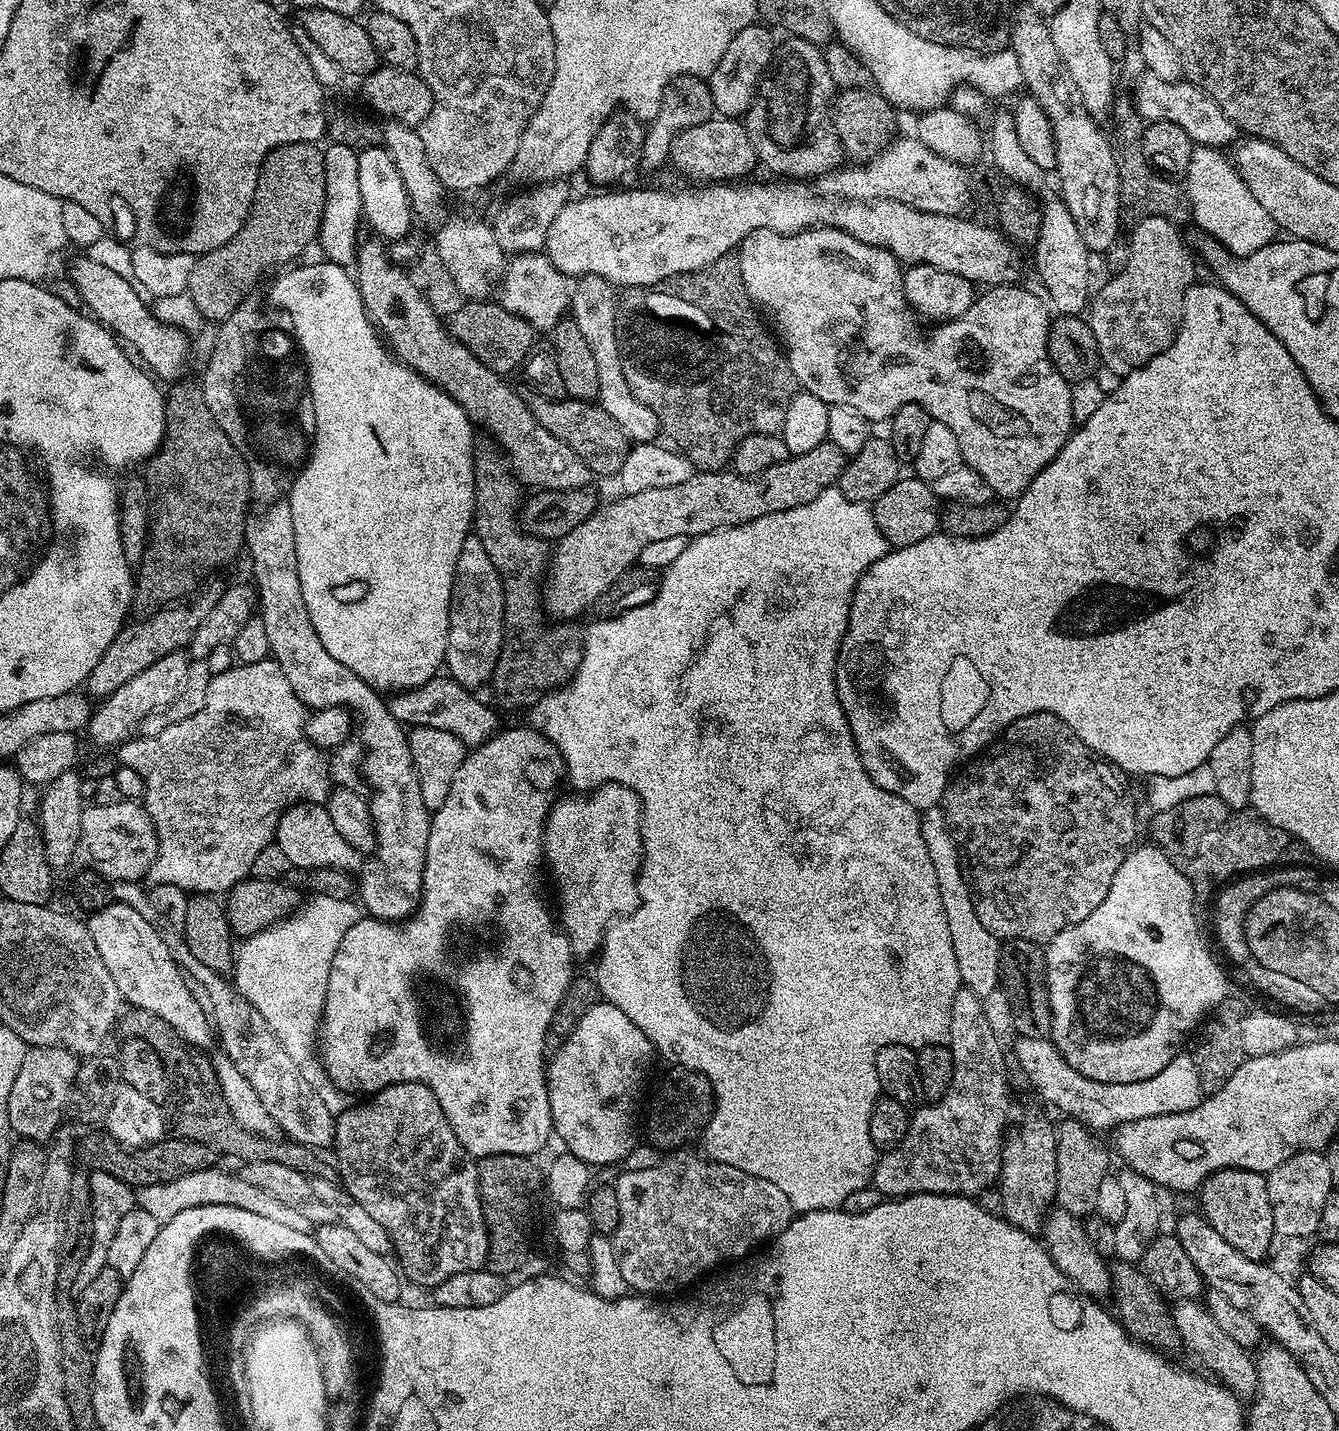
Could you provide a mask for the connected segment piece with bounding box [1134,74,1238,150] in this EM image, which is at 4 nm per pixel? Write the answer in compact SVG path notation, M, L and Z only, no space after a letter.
M1144 74L1135 81L1135 84L1134 111L1141 121L1174 122L1174 126L1182 126L1182 130L1186 130L1193 145L1207 146L1217 150L1224 146L1222 144L1230 143L1231 145L1237 139L1236 124L1222 114L1218 102L1211 100L1201 88L1188 83L1187 80L1181 78L1174 82L1166 82L1151 74Z

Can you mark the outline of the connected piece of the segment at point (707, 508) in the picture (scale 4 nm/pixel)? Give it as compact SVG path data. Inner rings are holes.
M825 442L801 456L789 455L787 460L753 476L739 476L731 470L700 470L686 478L682 486L642 490L642 494L621 495L620 500L601 503L590 518L555 541L543 583L546 606L559 613L564 622L575 621L575 616L587 608L589 611L597 598L639 561L646 542L679 536L695 538L715 528L749 524L754 518L808 504L839 481L845 463L844 451Z

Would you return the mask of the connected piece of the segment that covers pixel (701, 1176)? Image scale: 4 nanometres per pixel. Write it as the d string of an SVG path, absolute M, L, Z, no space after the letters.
M707 1158L699 1159L692 1160L689 1164L683 1164L680 1160L668 1160L665 1164L654 1165L653 1168L640 1168L637 1172L624 1172L614 1181L614 1187L618 1194L618 1210L622 1210L622 1218L618 1218L618 1230L612 1233L610 1239L618 1262L618 1270L622 1270L625 1285L633 1293L664 1294L660 1292L676 1292L679 1288L694 1283L699 1276L706 1275L711 1268L716 1268L719 1264L726 1263L727 1260L737 1259L736 1261L739 1261L744 1258L739 1258L739 1256L746 1255L755 1244L760 1244L763 1240L765 1242L775 1240L777 1236L782 1234L782 1230L786 1230L786 1226L790 1226L790 1222L794 1218L794 1209L790 1198L786 1198L786 1194L782 1194L782 1190L778 1190L778 1186L774 1186L774 1182L766 1182L766 1178L746 1174L746 1170L738 1170L734 1166L718 1164Z

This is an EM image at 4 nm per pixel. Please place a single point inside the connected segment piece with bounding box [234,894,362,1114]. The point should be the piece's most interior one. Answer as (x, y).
(283, 971)

